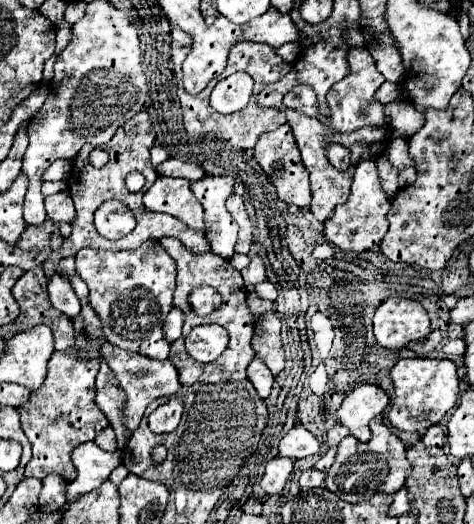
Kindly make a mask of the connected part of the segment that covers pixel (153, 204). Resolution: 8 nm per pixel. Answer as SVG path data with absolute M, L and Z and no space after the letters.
M158 176L158 180L144 192L144 206L154 212L176 216L196 232L206 230L202 204L194 198L188 180Z

